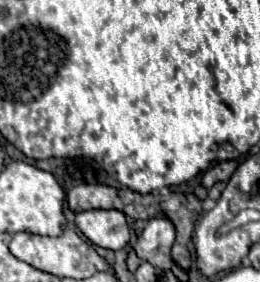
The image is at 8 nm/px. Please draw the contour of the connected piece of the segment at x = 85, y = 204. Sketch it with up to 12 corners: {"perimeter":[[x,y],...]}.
{"perimeter":[[82,184],[66,194],[76,212],[122,210],[136,218],[136,194]]}

